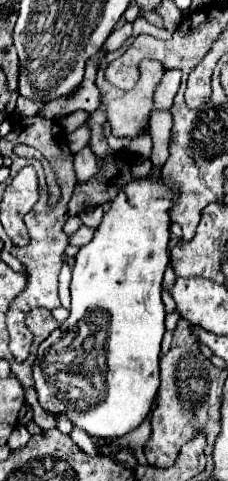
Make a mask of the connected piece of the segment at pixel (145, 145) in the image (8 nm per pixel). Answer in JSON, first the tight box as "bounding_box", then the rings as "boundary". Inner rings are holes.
{"bounding_box":[106,124,152,158],"boundary":[[[106,124],[106,136],[108,142],[114,150],[127,150],[133,153],[138,153],[145,158],[149,158],[152,149],[152,140],[149,134],[141,134],[136,138],[116,138],[110,134],[110,126]]]}

